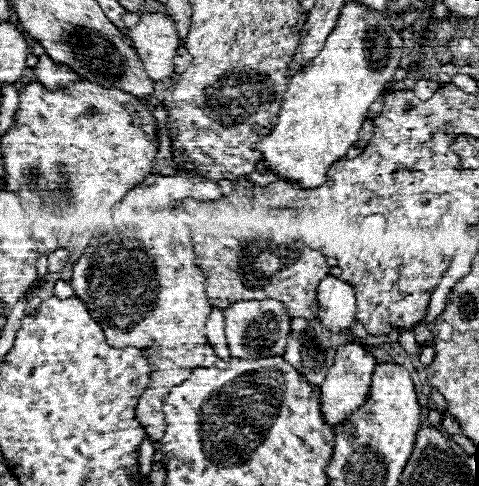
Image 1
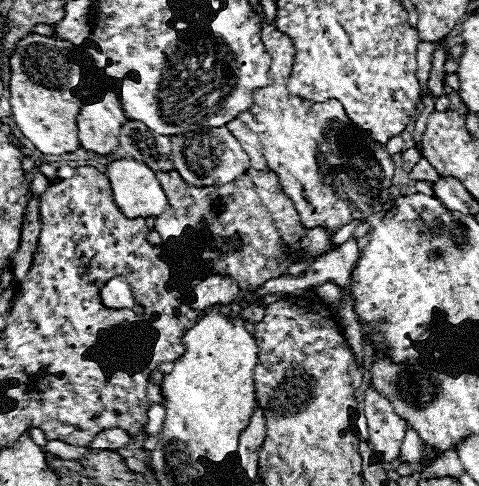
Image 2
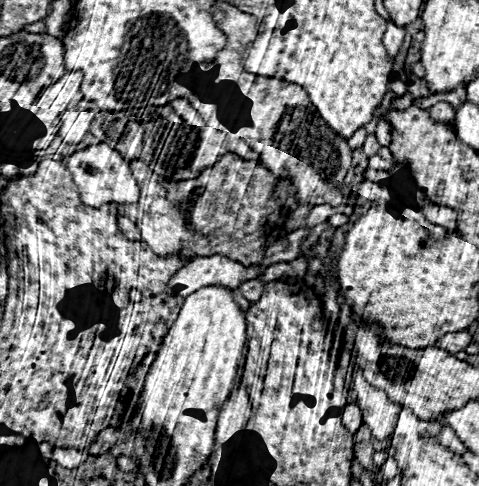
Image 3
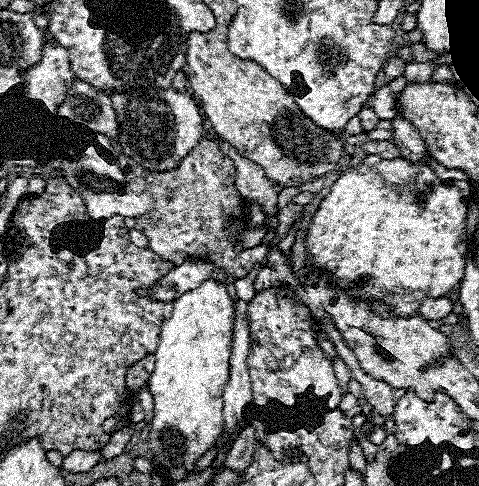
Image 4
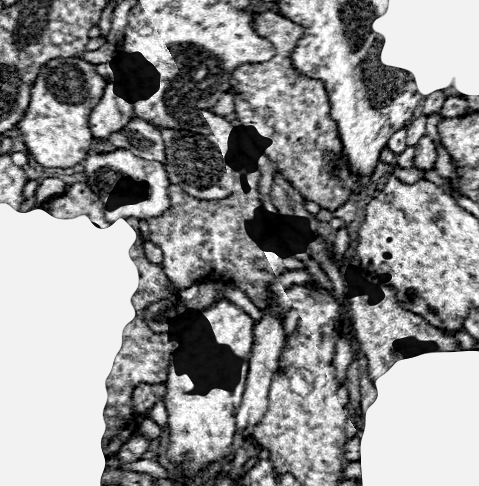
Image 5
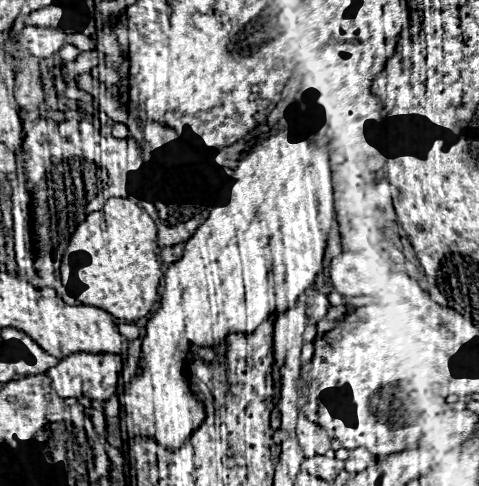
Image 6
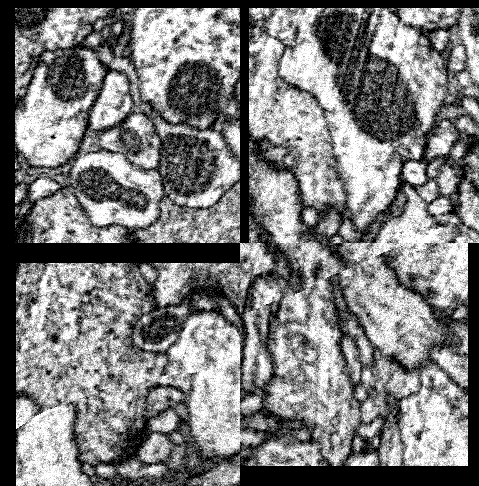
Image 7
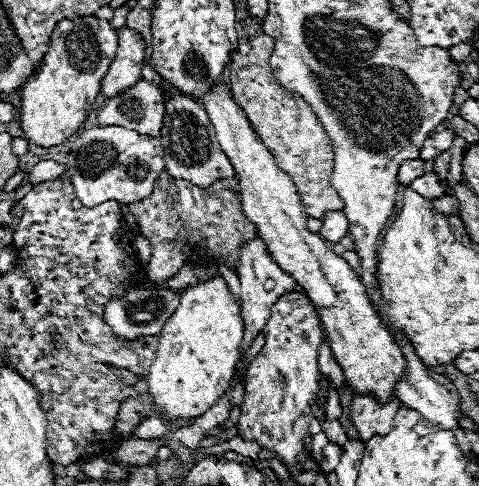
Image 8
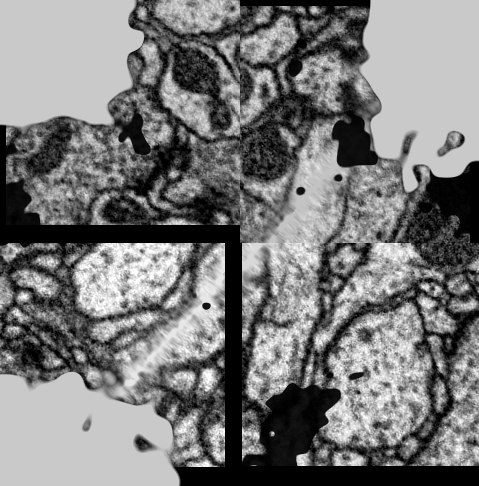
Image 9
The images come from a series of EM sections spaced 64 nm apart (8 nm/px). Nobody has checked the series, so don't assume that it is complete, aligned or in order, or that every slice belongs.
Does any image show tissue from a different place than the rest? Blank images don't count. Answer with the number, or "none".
6

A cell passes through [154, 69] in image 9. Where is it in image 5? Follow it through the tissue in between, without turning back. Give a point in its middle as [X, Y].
[50, 187]

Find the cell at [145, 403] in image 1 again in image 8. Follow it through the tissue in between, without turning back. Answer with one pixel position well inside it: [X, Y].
[286, 126]

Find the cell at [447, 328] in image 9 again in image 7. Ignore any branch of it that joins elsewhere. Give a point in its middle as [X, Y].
[430, 192]

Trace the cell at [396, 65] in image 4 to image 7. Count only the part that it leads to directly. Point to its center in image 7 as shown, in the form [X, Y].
[441, 144]

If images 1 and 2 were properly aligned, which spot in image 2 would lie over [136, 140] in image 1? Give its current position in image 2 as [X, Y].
[371, 316]

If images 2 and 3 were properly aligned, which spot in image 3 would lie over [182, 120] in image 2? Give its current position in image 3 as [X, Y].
[131, 102]

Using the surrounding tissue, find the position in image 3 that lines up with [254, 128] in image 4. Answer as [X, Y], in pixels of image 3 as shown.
[259, 134]

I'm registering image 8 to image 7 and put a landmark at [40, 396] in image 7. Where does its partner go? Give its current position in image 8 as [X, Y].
[37, 381]

